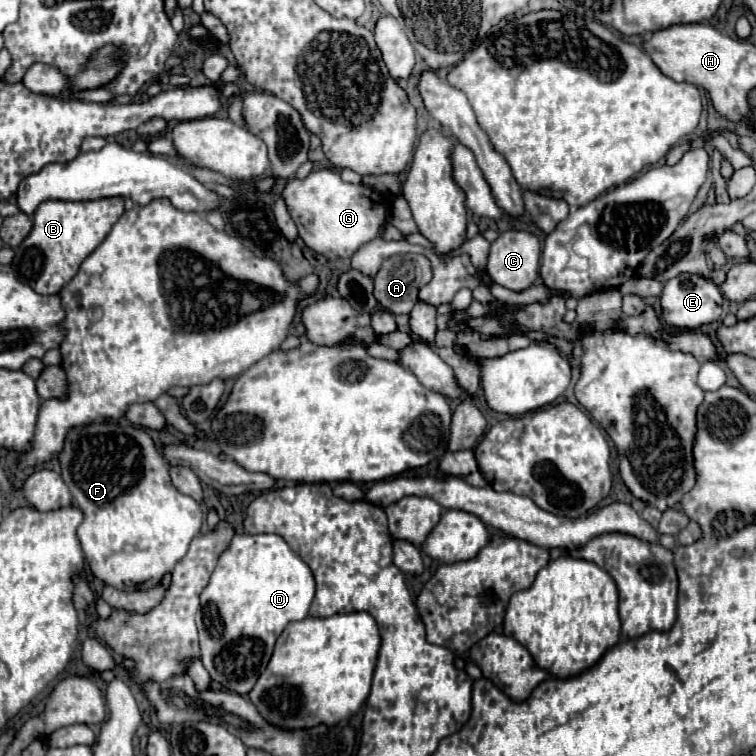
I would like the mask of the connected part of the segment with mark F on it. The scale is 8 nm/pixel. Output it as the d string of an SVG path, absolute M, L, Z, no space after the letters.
M127 419L75 427L67 433L59 461L63 481L73 495L73 505L85 513L85 521L79 525L77 537L91 573L105 585L127 593L157 587L161 579L187 555L191 541L201 533L203 511L195 499L181 495L171 485L169 463L155 449L155 443L145 429L133 427Z

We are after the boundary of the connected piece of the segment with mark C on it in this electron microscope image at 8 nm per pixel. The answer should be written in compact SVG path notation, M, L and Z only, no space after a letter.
M507 229L491 243L487 275L507 289L521 291L535 281L539 257L541 243L537 235L521 229Z

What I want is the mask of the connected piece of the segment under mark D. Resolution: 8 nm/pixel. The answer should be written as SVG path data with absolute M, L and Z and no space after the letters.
M235 535L219 555L209 585L201 593L197 619L201 661L211 679L245 695L265 671L275 641L291 621L309 615L315 581L309 565L279 535Z

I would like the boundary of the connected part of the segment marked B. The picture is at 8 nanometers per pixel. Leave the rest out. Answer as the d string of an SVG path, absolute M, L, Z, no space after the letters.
M123 199L43 201L33 215L33 231L17 247L11 263L17 279L41 295L55 295L77 273L81 261L93 253L123 215Z

